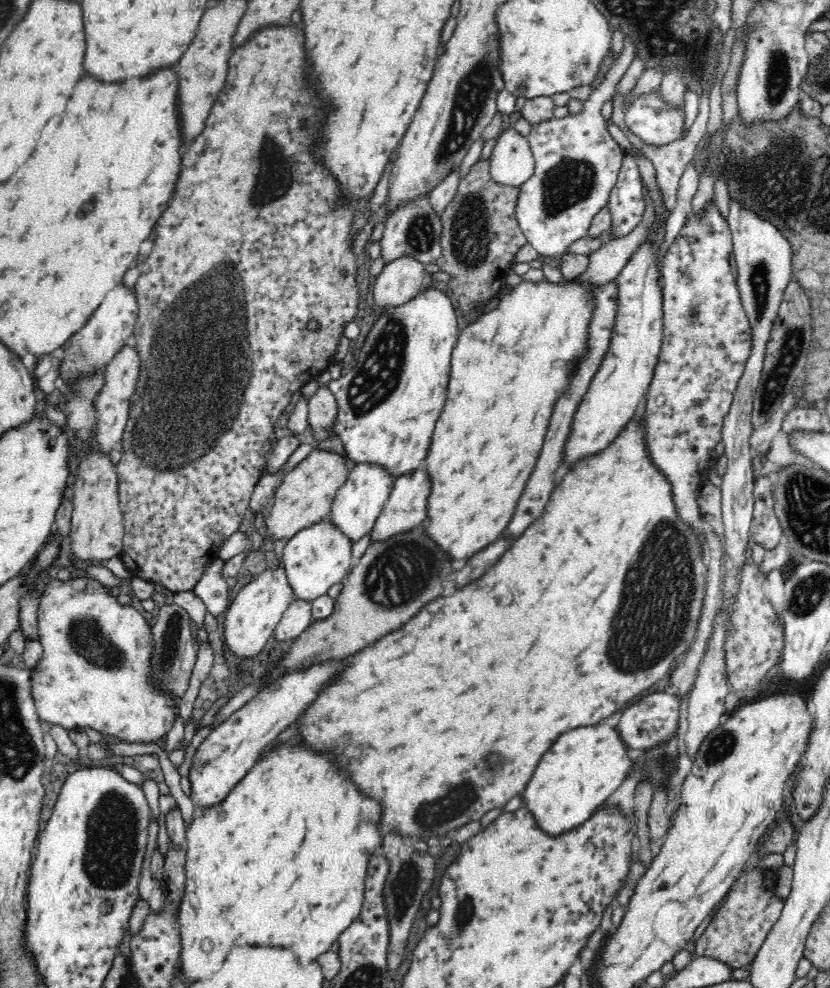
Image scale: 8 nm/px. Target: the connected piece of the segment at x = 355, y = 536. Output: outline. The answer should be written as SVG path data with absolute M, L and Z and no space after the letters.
M370 463L355 465L331 504L330 523L346 535L350 543L357 543L371 532L376 518L382 513L383 506L392 492L394 481L394 478L388 475L388 471L378 465Z

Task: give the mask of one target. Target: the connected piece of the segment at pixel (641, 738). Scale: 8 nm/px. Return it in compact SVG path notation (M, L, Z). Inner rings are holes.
M656 691L642 697L639 701L623 710L615 730L619 733L620 739L623 740L623 744L627 749L646 751L676 735L677 732L680 732L681 725L684 727L680 704L682 704L682 699L678 699L678 695Z

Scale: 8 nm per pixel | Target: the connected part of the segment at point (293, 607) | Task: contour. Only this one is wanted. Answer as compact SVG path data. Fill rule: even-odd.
M300 599L292 601L276 625L274 632L276 641L283 643L300 636L300 633L315 621L311 608L311 602Z

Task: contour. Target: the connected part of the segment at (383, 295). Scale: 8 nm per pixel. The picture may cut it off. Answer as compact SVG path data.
M411 257L388 264L374 280L374 303L387 309L400 308L400 304L410 302L419 296L428 269Z

